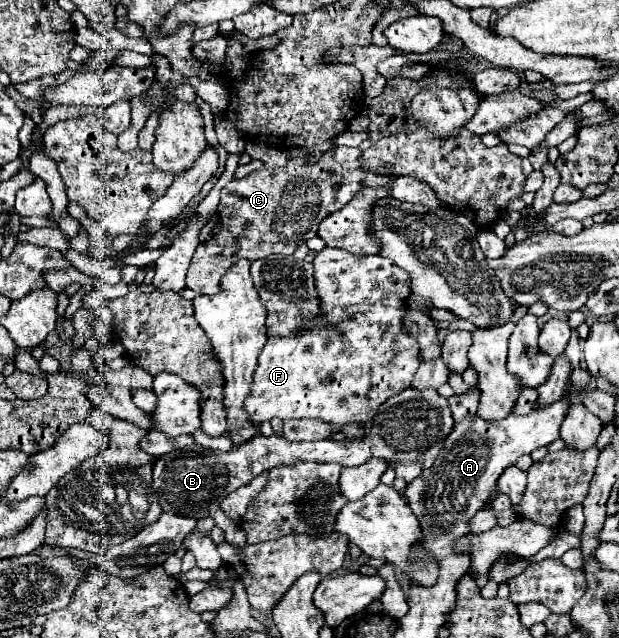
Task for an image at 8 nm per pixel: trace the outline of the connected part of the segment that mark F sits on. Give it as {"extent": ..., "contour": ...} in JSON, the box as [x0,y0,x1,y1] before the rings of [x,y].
{"extent":[245,247,419,429],"contour":[[[325,247],[323,251],[319,251],[313,259],[315,265],[315,287],[317,287],[317,295],[321,297],[321,321],[317,325],[307,327],[305,331],[299,331],[297,335],[291,337],[269,337],[267,345],[263,349],[263,353],[259,355],[259,365],[257,371],[253,375],[253,387],[251,387],[251,397],[247,397],[245,401],[245,409],[249,413],[249,419],[255,423],[263,423],[269,421],[273,417],[279,419],[321,419],[325,423],[329,423],[331,427],[339,429],[343,425],[363,425],[367,421],[373,419],[373,415],[377,413],[379,405],[389,399],[391,395],[397,395],[399,391],[403,391],[405,387],[411,385],[411,379],[419,367],[419,347],[417,341],[413,337],[409,337],[407,333],[403,333],[403,315],[405,315],[405,301],[411,295],[411,283],[409,283],[409,275],[397,267],[391,259],[385,259],[381,255],[353,255],[349,251],[339,251],[333,247]]]}

